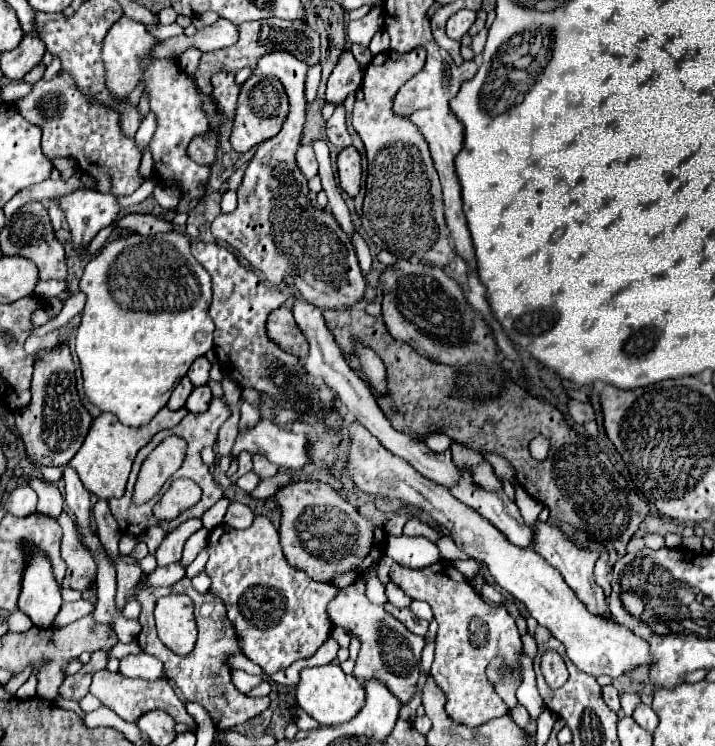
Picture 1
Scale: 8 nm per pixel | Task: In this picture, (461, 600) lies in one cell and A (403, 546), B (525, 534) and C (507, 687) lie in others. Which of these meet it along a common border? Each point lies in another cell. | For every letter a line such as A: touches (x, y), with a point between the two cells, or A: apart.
A: touches (414, 567)
B: apart
C: touches (494, 684)

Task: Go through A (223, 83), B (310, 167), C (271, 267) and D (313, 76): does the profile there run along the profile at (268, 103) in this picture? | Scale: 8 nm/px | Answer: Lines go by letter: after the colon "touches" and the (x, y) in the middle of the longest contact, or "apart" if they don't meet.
A: touches (236, 102)
B: apart
C: touches (287, 101)
D: apart

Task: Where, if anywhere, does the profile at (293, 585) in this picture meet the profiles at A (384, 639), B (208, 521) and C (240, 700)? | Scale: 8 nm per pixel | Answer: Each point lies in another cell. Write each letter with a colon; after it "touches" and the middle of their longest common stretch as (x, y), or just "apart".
A: touches (327, 608)
B: touches (215, 526)
C: touches (229, 619)

